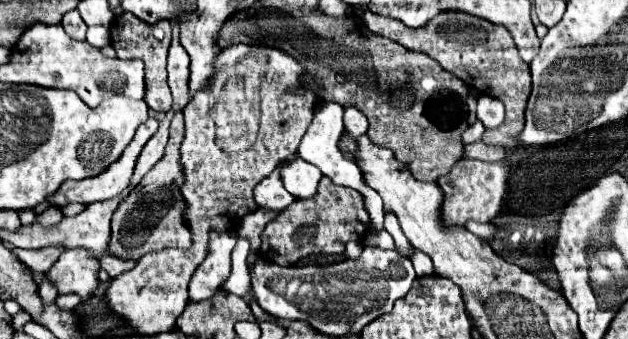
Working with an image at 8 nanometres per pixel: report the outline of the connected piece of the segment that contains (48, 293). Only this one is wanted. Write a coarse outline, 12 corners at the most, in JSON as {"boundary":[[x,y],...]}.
{"boundary":[[45,276],[41,280],[43,302],[53,302],[59,292]]}

